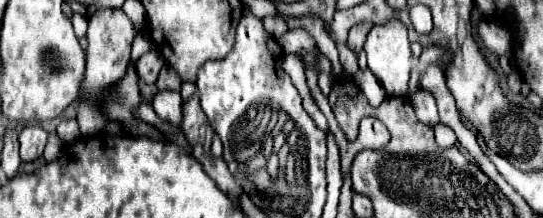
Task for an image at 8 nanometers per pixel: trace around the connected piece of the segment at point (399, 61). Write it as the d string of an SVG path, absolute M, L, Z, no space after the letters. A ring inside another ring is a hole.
M387 22L385 32L377 32L377 38L367 38L363 50L369 70L381 82L387 96L407 96L413 62L407 28L399 22Z

